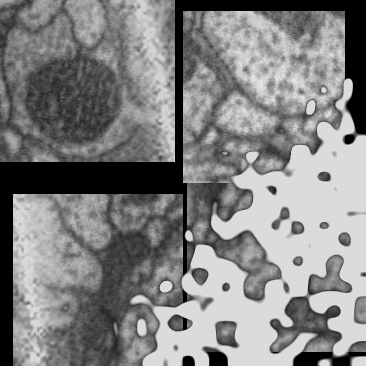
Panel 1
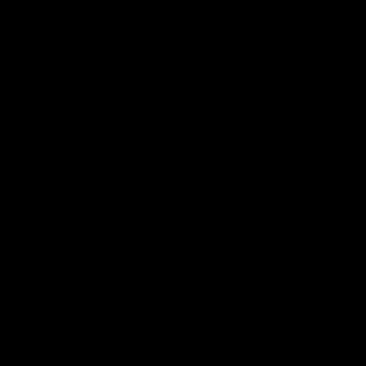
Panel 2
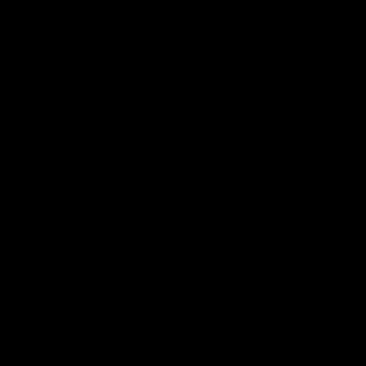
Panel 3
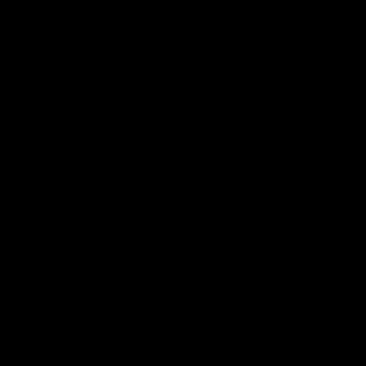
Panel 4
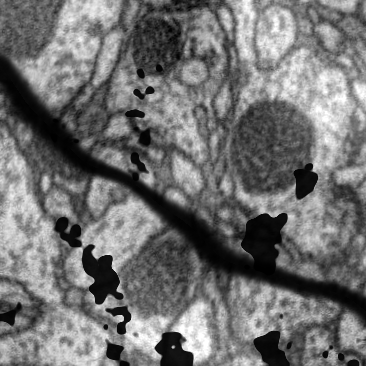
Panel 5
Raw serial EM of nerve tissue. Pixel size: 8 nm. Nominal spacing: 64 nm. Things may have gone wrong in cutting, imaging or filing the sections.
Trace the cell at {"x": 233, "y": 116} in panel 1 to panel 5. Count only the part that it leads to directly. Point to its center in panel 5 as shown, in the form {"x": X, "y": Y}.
{"x": 110, "y": 52}

